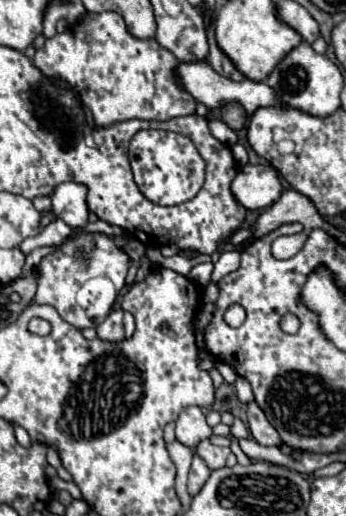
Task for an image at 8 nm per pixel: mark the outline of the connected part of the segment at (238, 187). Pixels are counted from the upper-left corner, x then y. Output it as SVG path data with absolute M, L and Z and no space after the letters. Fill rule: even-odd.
M246 164L232 180L232 194L246 210L260 210L278 200L282 184L278 172L270 166Z

